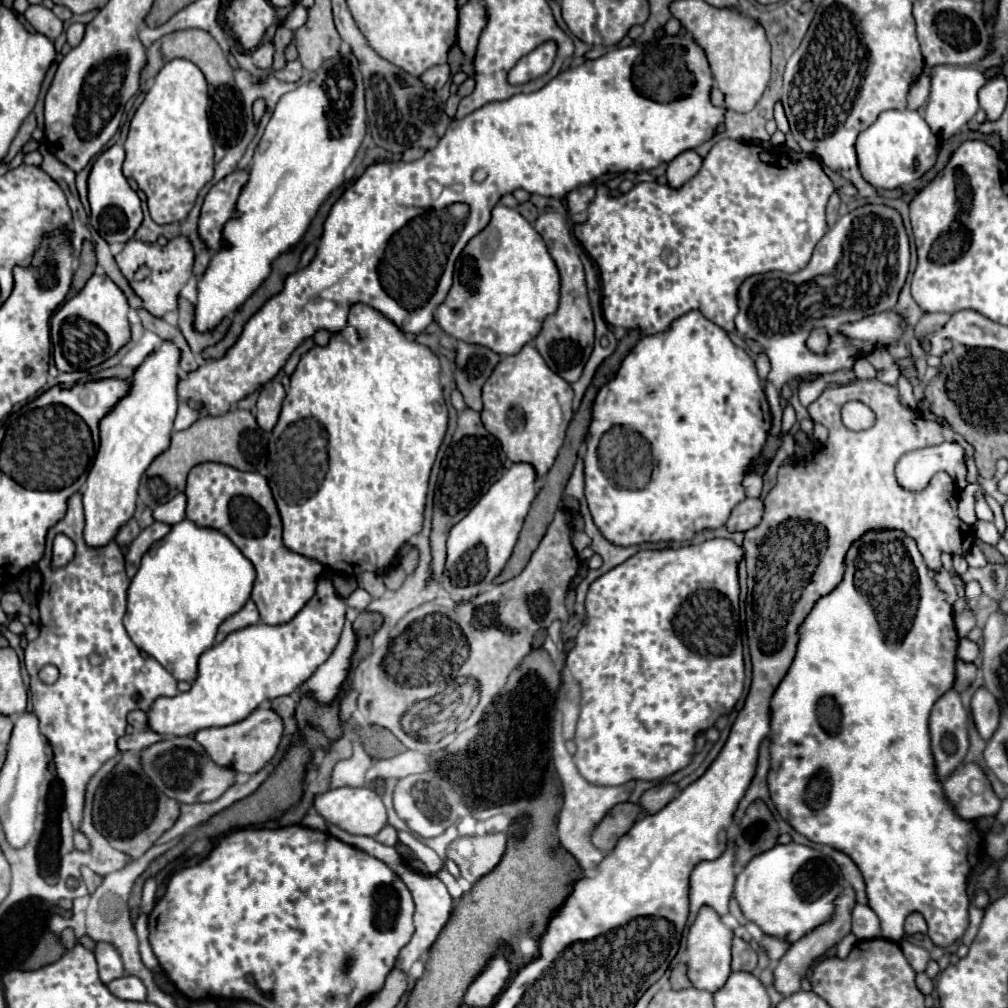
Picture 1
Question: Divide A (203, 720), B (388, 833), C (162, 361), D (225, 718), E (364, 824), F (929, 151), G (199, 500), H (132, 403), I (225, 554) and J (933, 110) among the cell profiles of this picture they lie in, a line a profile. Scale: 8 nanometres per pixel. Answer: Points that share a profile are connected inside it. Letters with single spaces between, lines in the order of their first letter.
A D
B
C H
E
F
G
I
J

